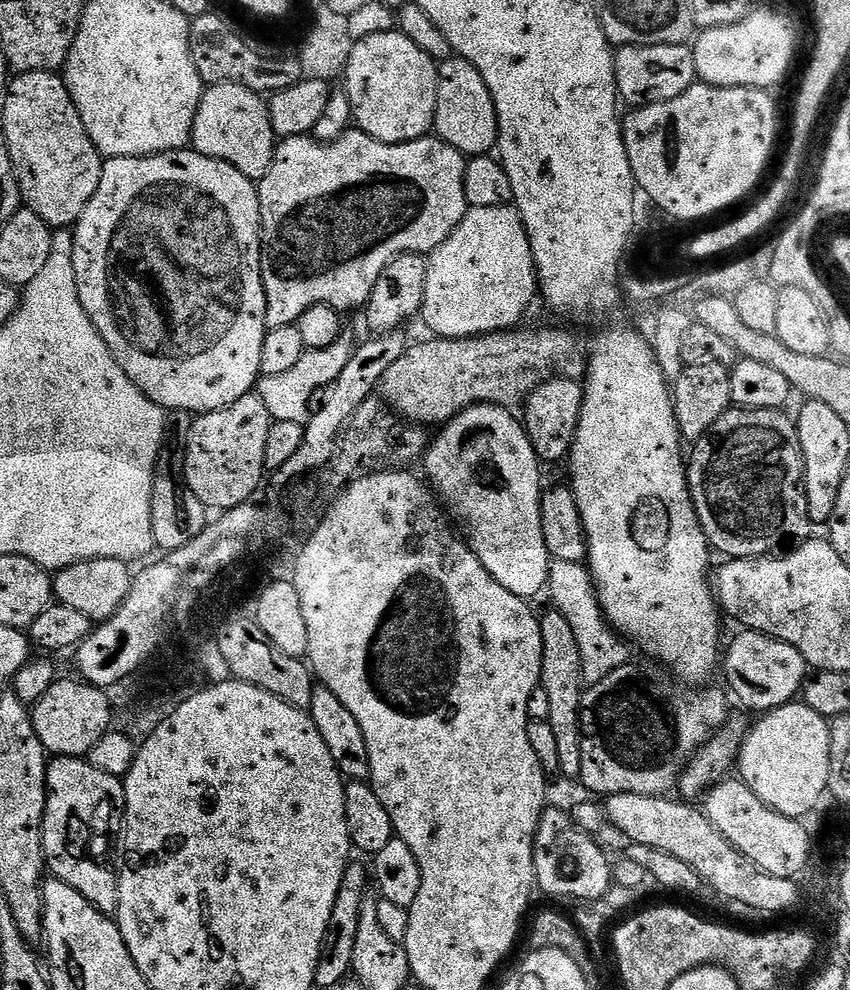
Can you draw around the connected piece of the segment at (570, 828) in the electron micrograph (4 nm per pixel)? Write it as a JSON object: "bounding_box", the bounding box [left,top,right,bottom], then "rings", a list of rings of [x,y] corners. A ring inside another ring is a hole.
{"bounding_box":[535,808,612,900],"rings":[[[554,808],[545,809],[535,844],[536,881],[542,894],[544,892],[554,898],[564,894],[570,898],[588,897],[592,900],[605,894],[612,880],[608,858],[586,834],[588,832],[580,828],[568,815]]]}

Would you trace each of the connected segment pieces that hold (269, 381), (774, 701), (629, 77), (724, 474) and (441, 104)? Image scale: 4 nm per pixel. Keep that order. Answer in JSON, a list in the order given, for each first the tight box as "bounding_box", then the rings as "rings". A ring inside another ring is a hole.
[{"bounding_box":[258,338,354,425],"rings":[[[347,338],[335,340],[329,348],[305,351],[304,357],[294,370],[278,376],[264,376],[258,384],[258,395],[262,403],[270,410],[273,421],[307,425],[312,419],[314,401],[324,388],[331,386],[347,370],[352,361],[354,344]]]},{"bounding_box":[722,631,810,714],"rings":[[[741,631],[736,645],[727,649],[722,660],[722,672],[728,675],[731,695],[740,699],[744,708],[755,714],[773,712],[783,704],[791,704],[801,695],[810,672],[810,665],[804,661],[804,655],[794,645],[779,640],[777,636],[768,636],[765,632]],[[805,675],[805,676],[804,676]]]},{"bounding_box":[616,42,697,109],"rings":[[[639,42],[629,48],[619,49],[616,52],[616,89],[621,101],[629,105],[629,109],[643,108],[646,104],[666,102],[670,98],[678,98],[678,94],[686,94],[690,86],[697,83],[696,62],[694,51],[688,44],[654,45],[651,42]]]},{"bounding_box":[688,410,814,548],"rings":[[[729,410],[725,412],[724,417],[718,421],[715,426],[715,435],[720,435],[720,445],[716,448],[716,453],[708,460],[708,469],[704,476],[694,466],[688,468],[688,482],[692,489],[692,499],[695,500],[697,509],[704,510],[707,506],[712,511],[712,520],[716,524],[721,524],[732,536],[737,536],[740,540],[765,540],[770,547],[776,548],[783,540],[796,540],[795,542],[804,542],[813,535],[812,527],[814,521],[808,514],[808,495],[804,482],[804,454],[800,445],[800,434],[798,424],[795,419],[792,420],[788,414],[781,414],[776,410]]]},{"bounding_box":[435,58,500,158],"rings":[[[459,58],[451,59],[438,68],[440,81],[436,91],[435,135],[468,158],[491,153],[497,147],[500,135],[500,127],[496,124],[496,103],[473,64]]]}]

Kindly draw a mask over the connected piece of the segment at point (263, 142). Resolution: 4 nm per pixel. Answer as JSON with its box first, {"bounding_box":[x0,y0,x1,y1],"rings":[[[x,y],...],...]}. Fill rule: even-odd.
{"bounding_box":[191,84,278,182],"rings":[[[241,84],[205,87],[194,118],[191,147],[204,156],[226,162],[253,182],[264,179],[276,156],[278,137],[272,128],[272,113],[265,97]]]}

